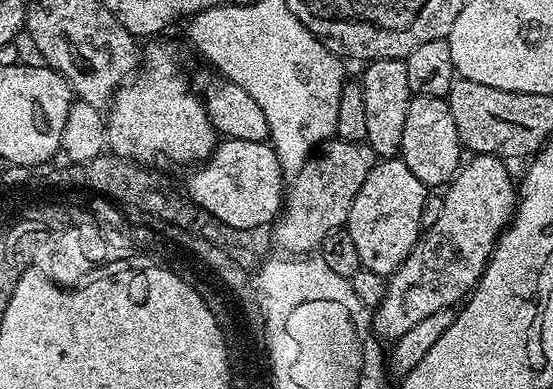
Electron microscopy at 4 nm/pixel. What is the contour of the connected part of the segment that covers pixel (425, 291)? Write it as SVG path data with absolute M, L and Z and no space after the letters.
M473 155L470 160L448 184L439 221L422 234L403 265L388 276L387 297L371 315L371 330L378 340L396 341L431 313L456 308L481 280L501 234L512 221L519 191L505 168L506 160L496 155Z

